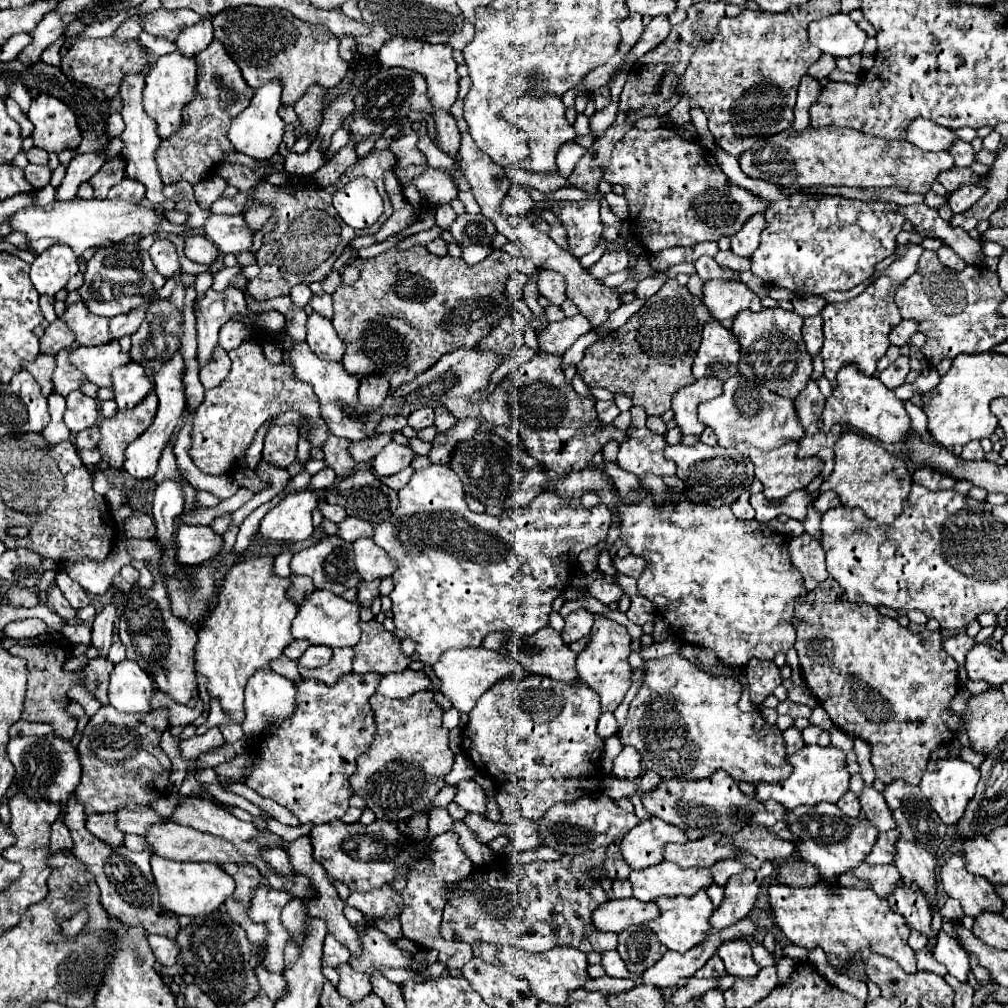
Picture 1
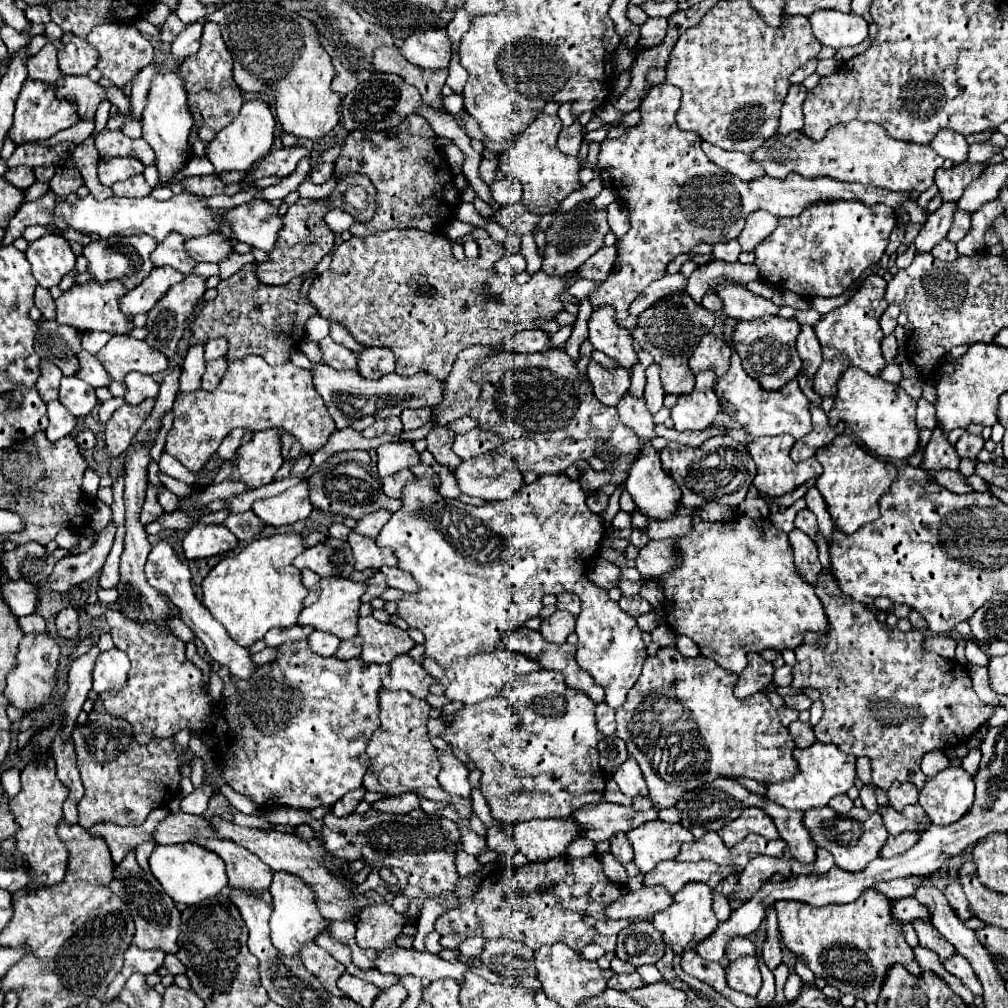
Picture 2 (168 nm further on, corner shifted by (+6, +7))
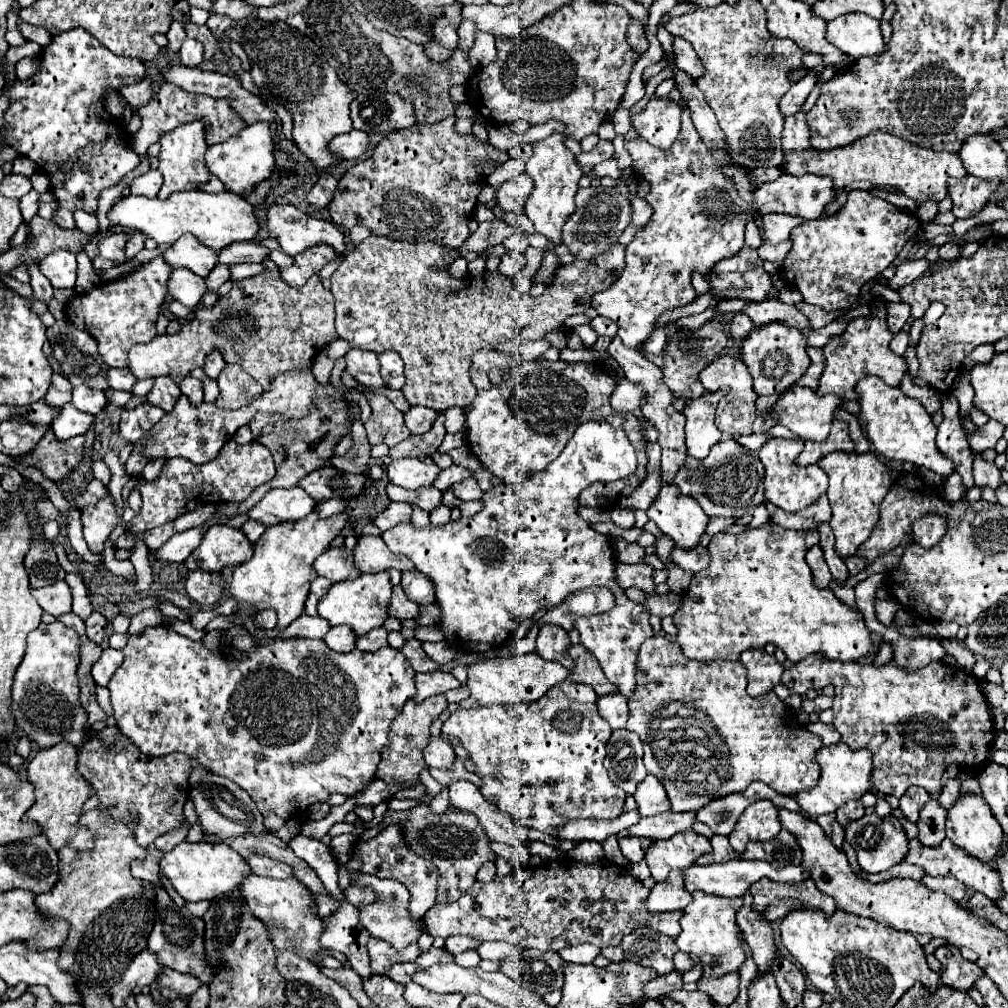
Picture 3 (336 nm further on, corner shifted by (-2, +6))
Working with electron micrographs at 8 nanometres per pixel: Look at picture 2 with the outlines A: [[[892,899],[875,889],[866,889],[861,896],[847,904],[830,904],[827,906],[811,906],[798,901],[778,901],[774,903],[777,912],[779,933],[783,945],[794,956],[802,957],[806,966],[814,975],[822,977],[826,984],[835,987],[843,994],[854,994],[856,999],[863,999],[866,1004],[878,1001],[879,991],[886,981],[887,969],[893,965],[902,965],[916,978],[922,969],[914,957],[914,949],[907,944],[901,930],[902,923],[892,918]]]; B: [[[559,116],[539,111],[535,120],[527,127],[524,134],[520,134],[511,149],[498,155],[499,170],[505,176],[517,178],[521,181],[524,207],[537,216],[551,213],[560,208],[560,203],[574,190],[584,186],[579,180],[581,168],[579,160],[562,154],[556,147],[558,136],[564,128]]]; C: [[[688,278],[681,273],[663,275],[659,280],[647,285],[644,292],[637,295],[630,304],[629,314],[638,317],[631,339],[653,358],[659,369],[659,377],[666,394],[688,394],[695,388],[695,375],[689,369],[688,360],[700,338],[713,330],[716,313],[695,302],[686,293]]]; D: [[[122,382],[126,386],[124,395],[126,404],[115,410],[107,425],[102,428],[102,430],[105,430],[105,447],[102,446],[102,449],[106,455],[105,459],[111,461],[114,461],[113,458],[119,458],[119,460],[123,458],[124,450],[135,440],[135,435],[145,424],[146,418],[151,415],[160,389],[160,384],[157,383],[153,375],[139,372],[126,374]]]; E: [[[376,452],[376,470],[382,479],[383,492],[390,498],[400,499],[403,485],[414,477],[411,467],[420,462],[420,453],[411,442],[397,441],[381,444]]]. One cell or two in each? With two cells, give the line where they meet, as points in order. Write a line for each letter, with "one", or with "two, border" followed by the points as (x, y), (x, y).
A: one
B: one
C: two, border (684, 292), (676, 292), (656, 300), (637, 316)
D: two, border (155, 399), (147, 397), (136, 404), (126, 403)
E: two, border (410, 469), (403, 468), (387, 477), (381, 478)

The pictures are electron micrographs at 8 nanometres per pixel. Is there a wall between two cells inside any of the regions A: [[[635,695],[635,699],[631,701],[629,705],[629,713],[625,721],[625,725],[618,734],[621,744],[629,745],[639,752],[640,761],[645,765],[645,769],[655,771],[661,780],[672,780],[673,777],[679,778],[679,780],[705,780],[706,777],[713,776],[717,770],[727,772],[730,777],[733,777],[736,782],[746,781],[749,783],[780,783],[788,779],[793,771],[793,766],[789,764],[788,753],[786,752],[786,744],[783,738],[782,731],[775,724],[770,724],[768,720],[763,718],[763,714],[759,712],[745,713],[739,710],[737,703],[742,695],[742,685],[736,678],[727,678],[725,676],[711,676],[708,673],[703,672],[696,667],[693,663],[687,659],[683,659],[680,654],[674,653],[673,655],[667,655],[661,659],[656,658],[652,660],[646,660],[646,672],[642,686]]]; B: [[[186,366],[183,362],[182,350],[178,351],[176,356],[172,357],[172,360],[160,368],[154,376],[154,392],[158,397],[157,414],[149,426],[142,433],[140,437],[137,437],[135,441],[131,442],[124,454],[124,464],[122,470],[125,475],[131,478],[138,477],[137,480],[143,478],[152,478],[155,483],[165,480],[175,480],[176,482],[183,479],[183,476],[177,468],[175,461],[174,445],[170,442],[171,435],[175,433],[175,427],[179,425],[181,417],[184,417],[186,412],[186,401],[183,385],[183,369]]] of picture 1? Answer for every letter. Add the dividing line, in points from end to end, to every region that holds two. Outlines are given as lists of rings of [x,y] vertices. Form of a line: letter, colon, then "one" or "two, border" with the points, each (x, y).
A: one
B: two, border (169, 441), (164, 446), (153, 477)

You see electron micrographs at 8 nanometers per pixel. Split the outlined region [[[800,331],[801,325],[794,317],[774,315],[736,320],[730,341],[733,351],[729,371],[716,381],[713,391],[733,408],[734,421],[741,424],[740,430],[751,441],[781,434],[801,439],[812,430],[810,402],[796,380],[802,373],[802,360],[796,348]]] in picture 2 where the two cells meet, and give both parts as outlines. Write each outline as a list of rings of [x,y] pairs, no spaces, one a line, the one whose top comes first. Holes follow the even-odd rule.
[[[774,315],[747,321],[736,320],[730,343],[733,351],[741,358],[742,368],[748,376],[759,382],[764,390],[777,391],[802,373],[802,360],[796,348],[796,338],[800,331],[801,325],[794,317]]]
[[[732,351],[729,371],[716,381],[713,391],[733,408],[735,422],[741,424],[741,429],[749,440],[756,440],[764,436],[779,436],[789,434],[795,439],[801,439],[812,430],[812,416],[809,412],[810,402],[801,392],[797,380],[790,380],[781,390],[767,391],[748,376],[742,368],[741,358]]]

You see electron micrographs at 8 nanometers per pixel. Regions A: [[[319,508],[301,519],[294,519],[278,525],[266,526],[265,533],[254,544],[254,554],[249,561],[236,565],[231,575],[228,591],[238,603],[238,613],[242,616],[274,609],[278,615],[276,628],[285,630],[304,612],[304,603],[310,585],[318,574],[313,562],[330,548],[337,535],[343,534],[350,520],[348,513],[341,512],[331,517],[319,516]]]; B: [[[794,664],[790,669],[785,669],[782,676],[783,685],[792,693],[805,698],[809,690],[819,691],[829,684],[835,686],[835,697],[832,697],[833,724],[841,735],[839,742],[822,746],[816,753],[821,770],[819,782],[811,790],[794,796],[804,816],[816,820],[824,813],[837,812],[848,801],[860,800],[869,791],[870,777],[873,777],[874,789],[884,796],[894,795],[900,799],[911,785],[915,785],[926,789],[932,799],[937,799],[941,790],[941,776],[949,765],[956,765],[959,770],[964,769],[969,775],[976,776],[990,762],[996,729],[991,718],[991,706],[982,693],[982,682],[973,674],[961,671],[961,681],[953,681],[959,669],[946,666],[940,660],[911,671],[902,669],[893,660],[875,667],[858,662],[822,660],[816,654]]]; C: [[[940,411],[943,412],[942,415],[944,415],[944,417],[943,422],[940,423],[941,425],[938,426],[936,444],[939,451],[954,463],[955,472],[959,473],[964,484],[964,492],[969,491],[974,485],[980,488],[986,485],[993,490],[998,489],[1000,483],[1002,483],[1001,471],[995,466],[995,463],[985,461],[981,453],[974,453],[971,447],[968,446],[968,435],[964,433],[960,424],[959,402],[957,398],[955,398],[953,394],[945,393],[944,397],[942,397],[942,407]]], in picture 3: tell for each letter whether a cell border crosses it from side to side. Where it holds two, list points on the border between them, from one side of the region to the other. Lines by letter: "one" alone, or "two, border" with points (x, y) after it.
A: one
B: two, border (840, 740), (851, 749), (864, 747), (870, 752), (872, 776)
C: two, border (974, 453), (972, 455), (971, 468), (975, 484)

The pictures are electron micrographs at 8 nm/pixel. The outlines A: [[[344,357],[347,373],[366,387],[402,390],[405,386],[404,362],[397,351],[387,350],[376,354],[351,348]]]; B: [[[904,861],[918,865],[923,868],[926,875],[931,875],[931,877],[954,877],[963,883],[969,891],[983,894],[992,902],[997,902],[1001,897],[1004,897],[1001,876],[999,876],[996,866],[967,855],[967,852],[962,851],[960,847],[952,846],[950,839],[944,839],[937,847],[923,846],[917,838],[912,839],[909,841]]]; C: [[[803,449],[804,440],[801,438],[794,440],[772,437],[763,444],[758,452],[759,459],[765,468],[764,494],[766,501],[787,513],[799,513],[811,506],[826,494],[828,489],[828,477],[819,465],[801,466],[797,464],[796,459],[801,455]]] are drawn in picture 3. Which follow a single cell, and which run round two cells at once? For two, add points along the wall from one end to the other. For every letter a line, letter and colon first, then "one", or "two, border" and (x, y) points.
A: two, border (378, 354), (379, 373), (387, 386)
B: one
C: one

